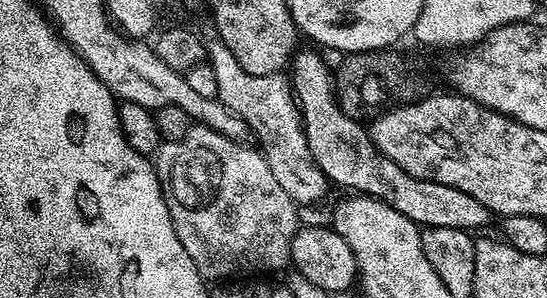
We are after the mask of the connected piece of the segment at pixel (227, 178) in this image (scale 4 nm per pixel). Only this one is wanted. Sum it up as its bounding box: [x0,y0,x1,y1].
[153,125,300,280]

